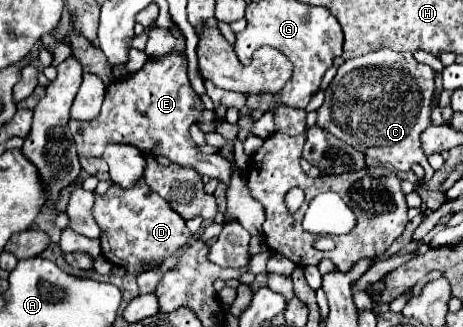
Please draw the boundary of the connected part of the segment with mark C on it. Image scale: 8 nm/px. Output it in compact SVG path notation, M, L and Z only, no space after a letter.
M378 49L344 61L324 93L324 105L318 109L318 127L380 165L410 171L418 163L426 173L428 169L434 173L418 139L430 125L430 97L434 93L434 69L430 65L418 63L412 53Z

